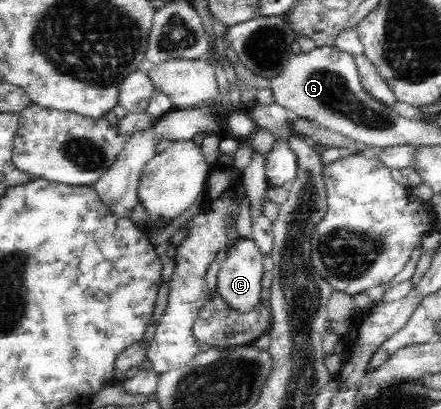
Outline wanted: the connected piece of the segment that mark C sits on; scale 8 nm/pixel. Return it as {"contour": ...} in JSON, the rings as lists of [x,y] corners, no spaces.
{"contour":[[[237,237],[227,249],[226,259],[220,262],[217,271],[216,292],[219,294],[229,309],[239,313],[254,311],[261,303],[261,290],[264,289],[261,279],[264,275],[261,251],[255,242],[246,238]]]}

